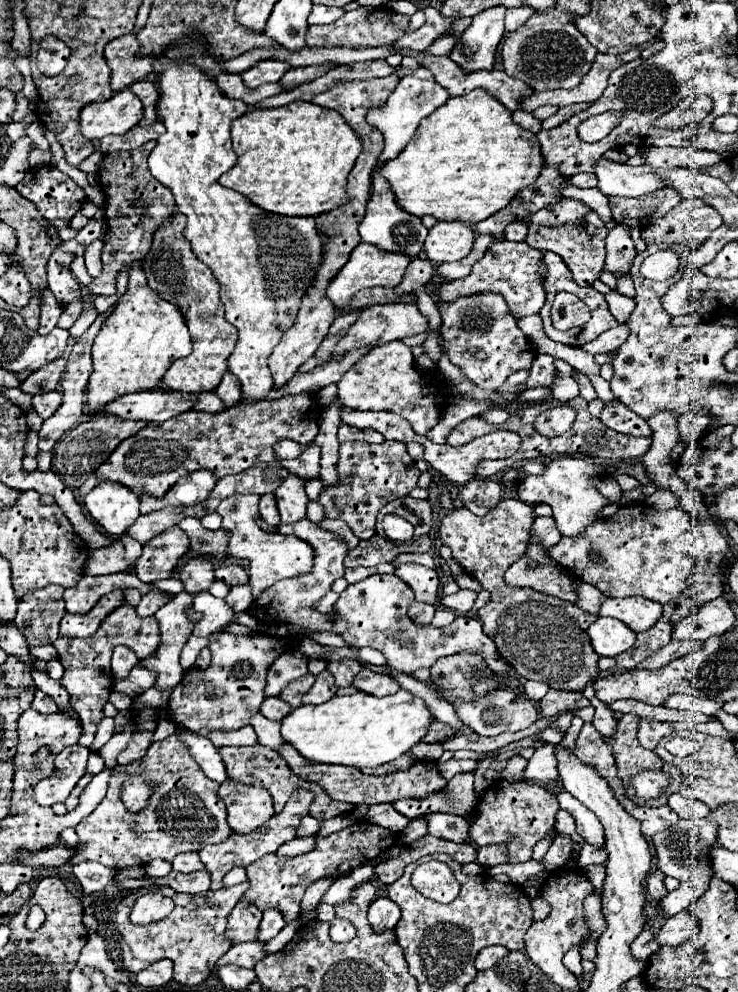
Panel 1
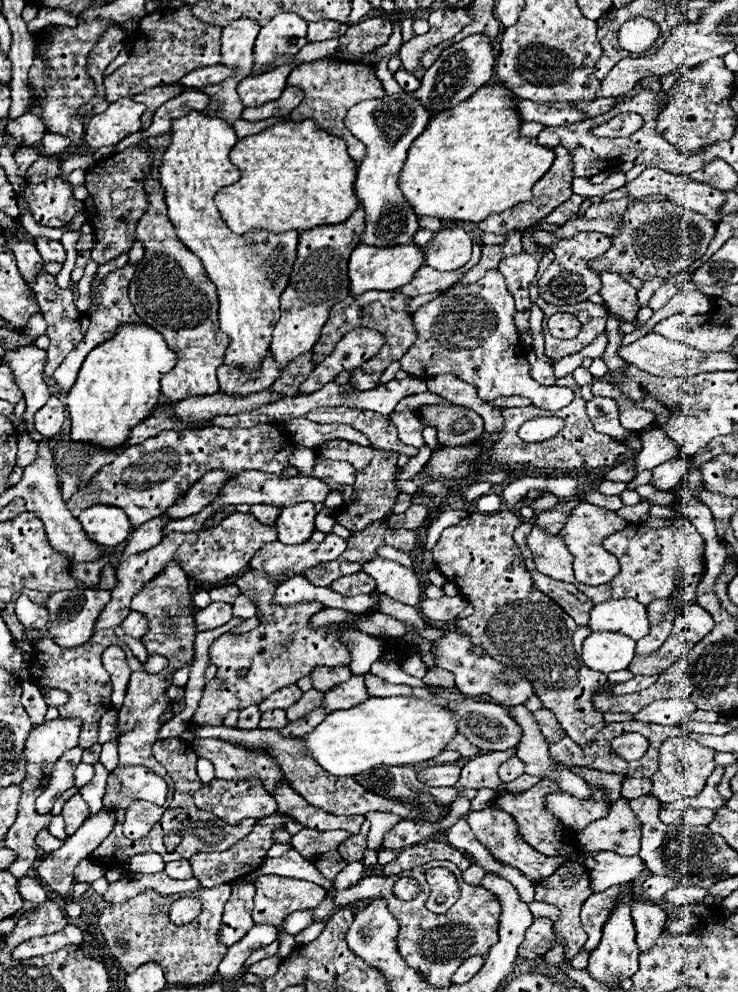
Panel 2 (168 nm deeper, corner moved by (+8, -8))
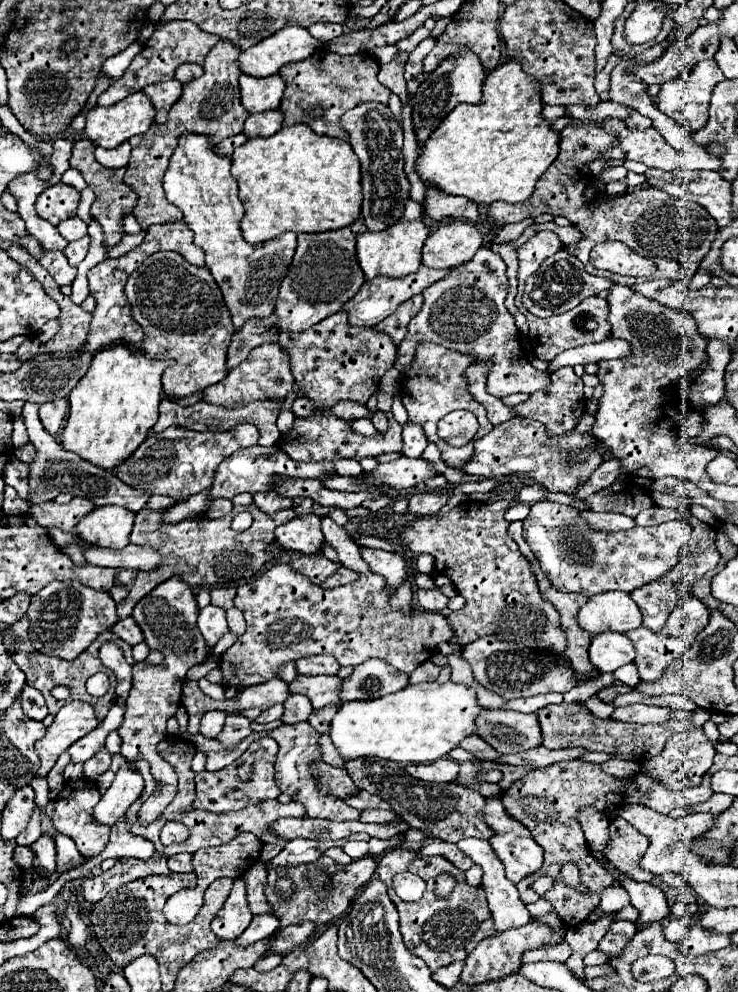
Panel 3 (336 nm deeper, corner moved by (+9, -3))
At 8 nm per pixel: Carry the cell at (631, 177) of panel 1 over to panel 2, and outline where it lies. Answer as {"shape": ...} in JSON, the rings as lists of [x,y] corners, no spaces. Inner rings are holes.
{"shape":[[[656,167],[644,169],[634,181],[622,187],[630,199],[642,199],[648,195],[662,193],[672,203],[702,213],[704,217],[718,223],[718,209],[722,205],[722,193],[710,185],[692,181],[686,175],[674,175]]]}

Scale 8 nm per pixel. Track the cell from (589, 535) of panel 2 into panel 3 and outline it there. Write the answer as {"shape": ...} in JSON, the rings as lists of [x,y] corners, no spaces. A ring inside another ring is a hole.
{"shape":[[[581,512],[581,516],[585,516],[585,520],[589,520],[591,528],[597,528],[597,530],[629,530],[635,526],[635,520],[629,518],[629,516],[623,516],[623,514],[617,514],[617,512]]]}

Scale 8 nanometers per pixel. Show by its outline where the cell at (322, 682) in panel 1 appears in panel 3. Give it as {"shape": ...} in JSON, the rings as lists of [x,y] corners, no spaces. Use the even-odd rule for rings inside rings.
{"shape":[[[291,694],[285,702],[285,714],[281,716],[281,722],[285,724],[297,724],[297,722],[303,722],[309,718],[309,714],[313,712],[313,706],[309,702],[307,696],[301,696],[301,694]]]}

